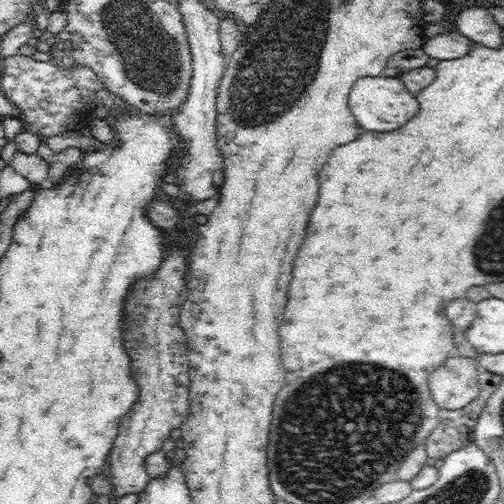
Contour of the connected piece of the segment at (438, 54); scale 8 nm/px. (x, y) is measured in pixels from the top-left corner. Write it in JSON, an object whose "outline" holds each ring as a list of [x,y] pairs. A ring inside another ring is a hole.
{"outline":[[[443,31],[434,38],[425,39],[421,48],[431,58],[448,60],[460,58],[470,52],[471,42],[458,31]]]}

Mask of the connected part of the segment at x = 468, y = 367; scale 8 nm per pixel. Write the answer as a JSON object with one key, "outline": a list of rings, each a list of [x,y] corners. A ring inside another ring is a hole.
{"outline":[[[456,352],[430,376],[430,393],[440,409],[458,410],[479,395],[479,371],[472,352]]]}

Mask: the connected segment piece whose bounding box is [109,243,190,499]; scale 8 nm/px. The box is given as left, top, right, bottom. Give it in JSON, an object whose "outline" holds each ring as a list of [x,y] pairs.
{"outline":[[[177,244],[166,250],[164,262],[154,280],[140,280],[132,286],[126,304],[126,334],[124,346],[132,358],[132,372],[139,395],[132,408],[124,415],[120,430],[110,452],[112,497],[142,492],[150,482],[145,460],[148,455],[163,448],[170,431],[180,428],[190,414],[188,402],[188,350],[185,332],[180,328],[180,308],[186,300],[186,258]]]}

